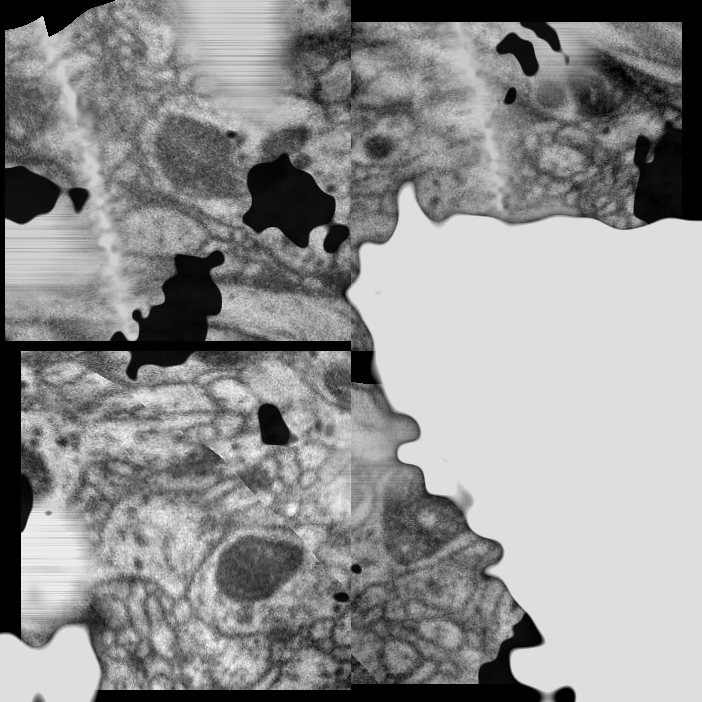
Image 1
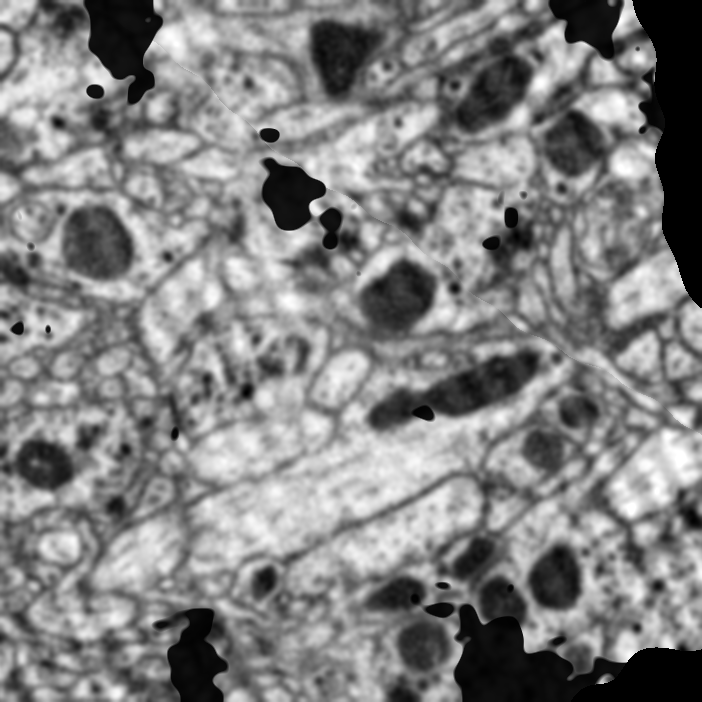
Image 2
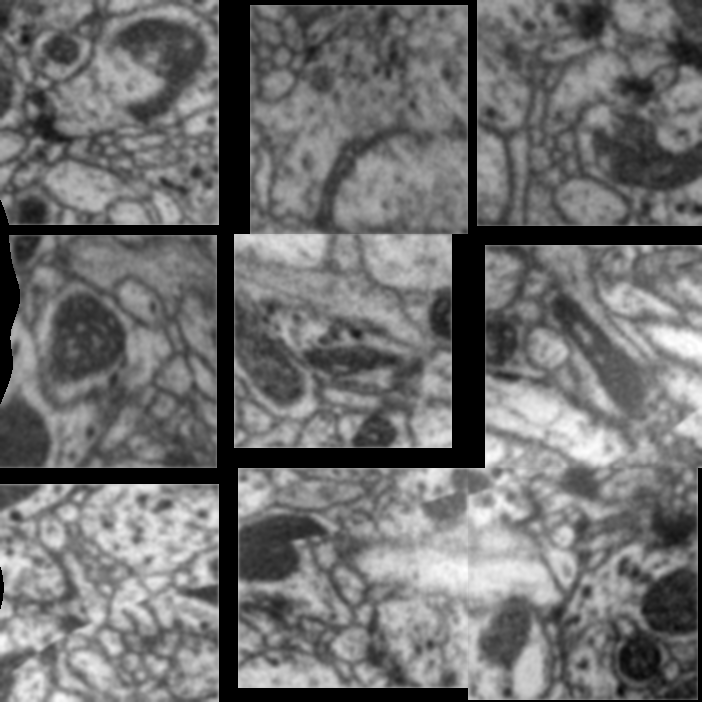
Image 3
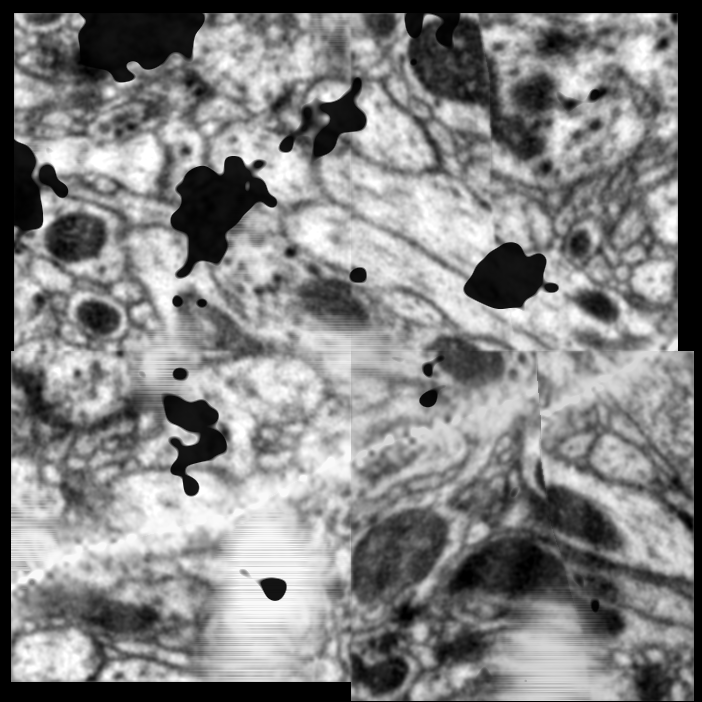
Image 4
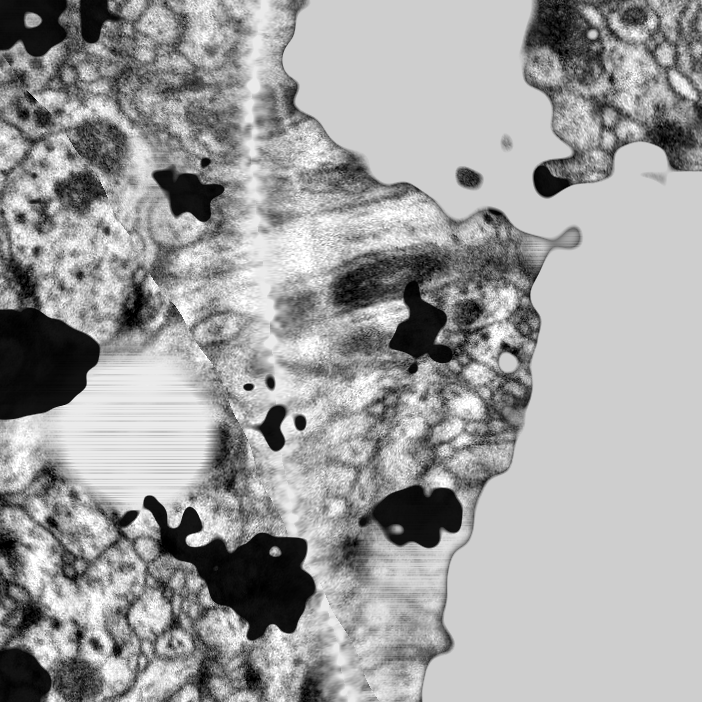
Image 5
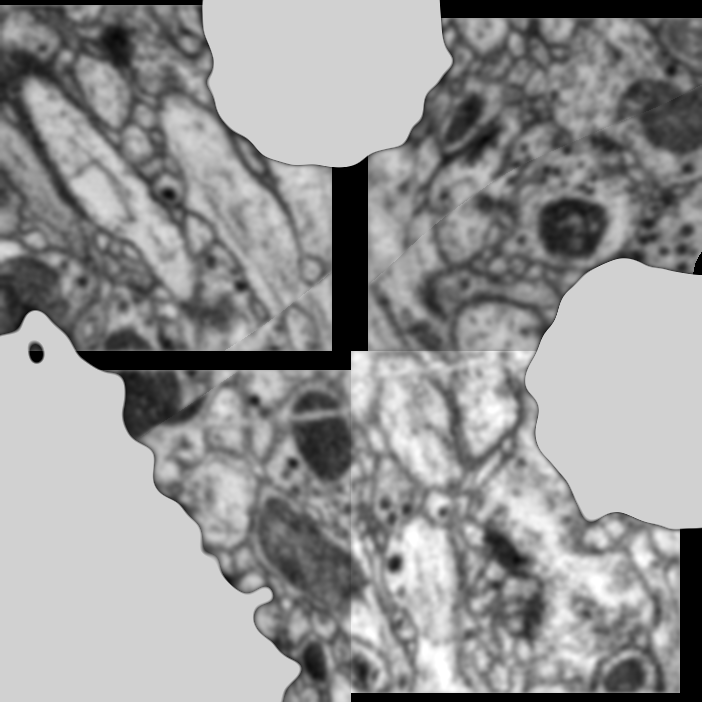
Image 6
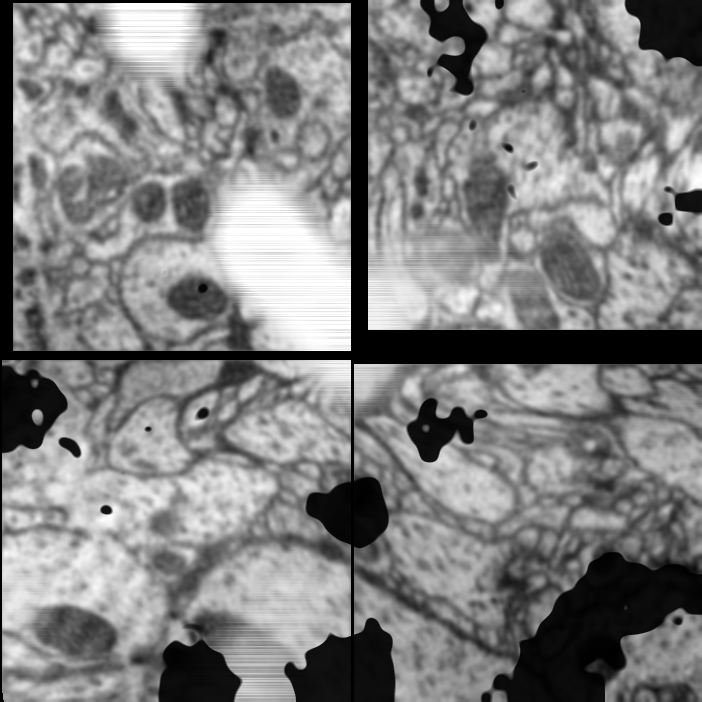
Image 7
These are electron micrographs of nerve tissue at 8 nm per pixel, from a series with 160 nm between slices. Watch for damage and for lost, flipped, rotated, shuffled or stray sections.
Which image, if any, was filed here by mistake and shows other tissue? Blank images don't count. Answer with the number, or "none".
7

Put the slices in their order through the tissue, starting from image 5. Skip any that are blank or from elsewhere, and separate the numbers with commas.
5, 1, 3, 6, 4, 2

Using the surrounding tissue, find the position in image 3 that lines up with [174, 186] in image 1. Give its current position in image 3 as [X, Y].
[602, 162]

